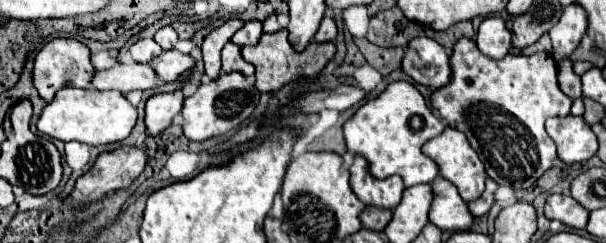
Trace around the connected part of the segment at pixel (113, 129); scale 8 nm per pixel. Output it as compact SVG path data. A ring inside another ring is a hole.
M59 89L55 99L45 105L37 129L61 141L81 141L87 145L103 145L123 141L137 121L137 109L127 101L126 94L95 89Z

